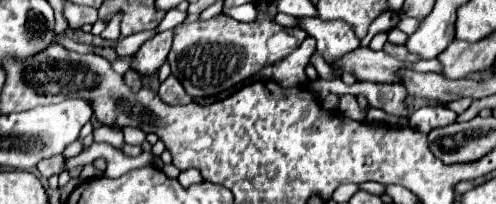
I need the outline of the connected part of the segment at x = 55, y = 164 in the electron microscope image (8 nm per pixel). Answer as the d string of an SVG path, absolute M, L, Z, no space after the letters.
M57 154L57 156L51 156L51 158L43 158L39 164L37 164L37 170L41 172L41 176L49 178L51 174L59 174L63 170L63 156Z

